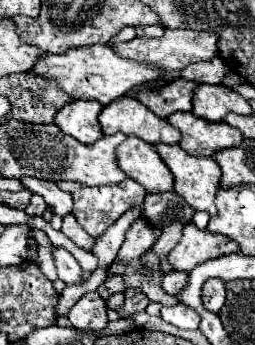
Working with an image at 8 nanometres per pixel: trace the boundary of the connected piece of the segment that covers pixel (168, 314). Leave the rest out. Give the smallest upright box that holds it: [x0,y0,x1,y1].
[161,305,199,329]

